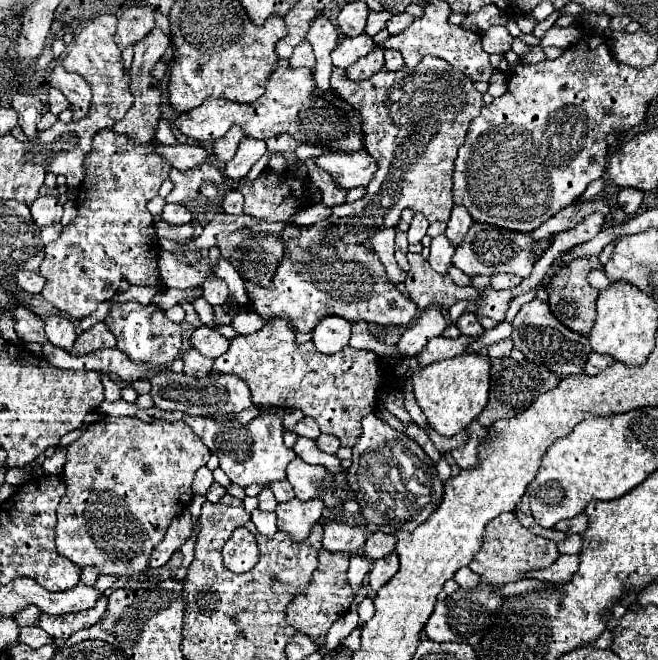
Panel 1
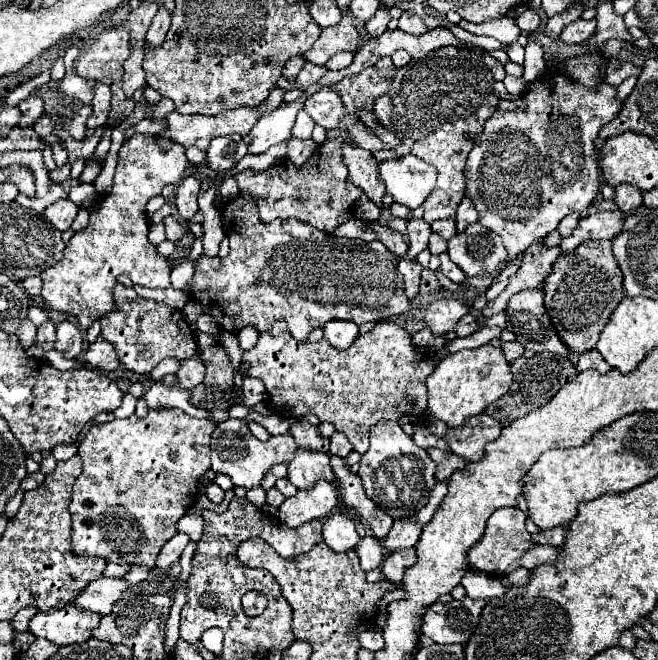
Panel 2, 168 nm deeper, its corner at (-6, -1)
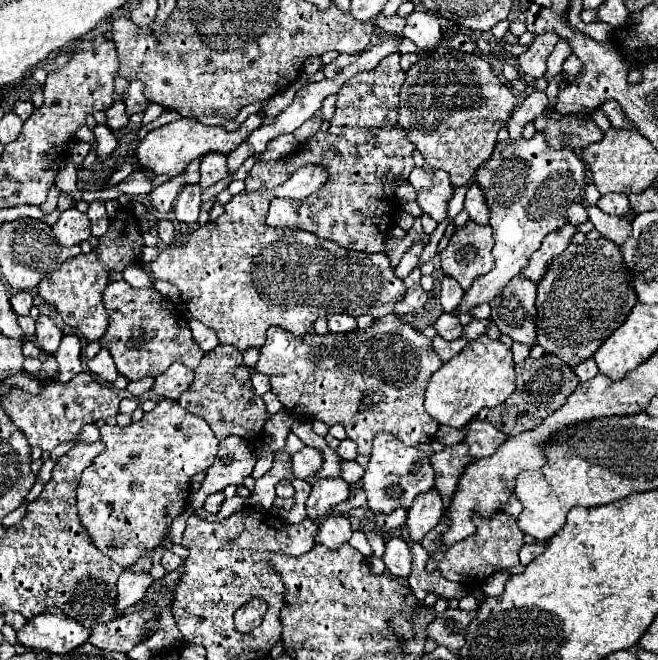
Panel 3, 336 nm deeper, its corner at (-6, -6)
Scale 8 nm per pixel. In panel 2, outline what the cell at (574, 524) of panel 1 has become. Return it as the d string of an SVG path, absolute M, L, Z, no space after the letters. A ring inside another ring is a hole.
M552 527L550 531L534 533L532 541L540 545L562 545L566 539L566 533L568 533L568 527Z

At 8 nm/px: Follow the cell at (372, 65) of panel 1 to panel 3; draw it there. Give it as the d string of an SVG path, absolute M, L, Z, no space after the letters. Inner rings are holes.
M394 52L372 68L372 72L360 72L344 82L338 92L336 112L326 132L320 130L310 136L302 146L280 160L258 162L252 168L246 176L246 190L276 188L286 182L292 172L308 163L322 164L330 172L328 182L320 192L306 200L274 198L266 218L268 226L308 230L322 240L332 240L342 248L356 252L388 254L386 242L392 238L390 226L400 212L394 186L400 178L408 180L414 168L416 150L408 140L408 130L398 124L398 92L406 78L406 72L400 66L400 56L400 52Z

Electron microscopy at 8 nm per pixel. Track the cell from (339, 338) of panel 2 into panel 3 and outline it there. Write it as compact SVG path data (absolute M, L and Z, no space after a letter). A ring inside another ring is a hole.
M348 314L328 316L328 330L332 334L336 334L336 332L350 332L352 328L356 328L356 318L352 318Z

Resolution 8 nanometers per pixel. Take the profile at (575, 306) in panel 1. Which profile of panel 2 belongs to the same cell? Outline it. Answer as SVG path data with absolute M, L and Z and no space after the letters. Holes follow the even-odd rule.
M584 241L574 253L556 259L552 273L544 281L546 311L558 335L574 353L596 347L602 327L624 295L626 291L622 287L622 273L612 253L612 241Z

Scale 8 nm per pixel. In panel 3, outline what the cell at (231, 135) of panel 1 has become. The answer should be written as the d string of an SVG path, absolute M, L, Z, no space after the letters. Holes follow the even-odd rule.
M212 152L208 156L202 158L202 166L200 166L200 188L210 188L212 184L216 184L218 180L228 176L228 166L226 166L226 156Z

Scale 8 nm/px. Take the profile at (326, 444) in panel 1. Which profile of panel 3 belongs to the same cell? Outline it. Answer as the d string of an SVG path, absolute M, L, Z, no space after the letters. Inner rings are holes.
M348 438L340 442L340 446L338 446L336 452L338 452L340 458L344 458L344 460L356 460L356 456L358 456L358 448L356 448L356 444L354 444L352 440L348 440Z

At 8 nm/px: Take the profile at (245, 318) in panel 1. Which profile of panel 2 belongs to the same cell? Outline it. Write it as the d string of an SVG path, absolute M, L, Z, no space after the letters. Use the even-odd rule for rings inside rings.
M244 327L244 329L240 329L238 331L238 341L240 341L240 347L242 347L242 351L248 351L248 349L252 349L254 345L256 345L256 341L258 341L258 331L256 331L256 327Z

